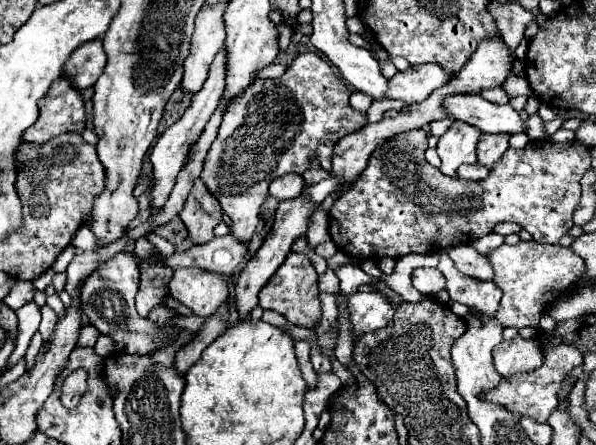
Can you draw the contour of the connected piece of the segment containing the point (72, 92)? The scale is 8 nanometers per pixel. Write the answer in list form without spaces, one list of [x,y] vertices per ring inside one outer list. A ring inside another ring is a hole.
[[[61,76],[49,88],[49,94],[41,100],[39,120],[25,130],[25,140],[43,144],[61,132],[83,132],[87,126],[85,104],[81,92]]]

